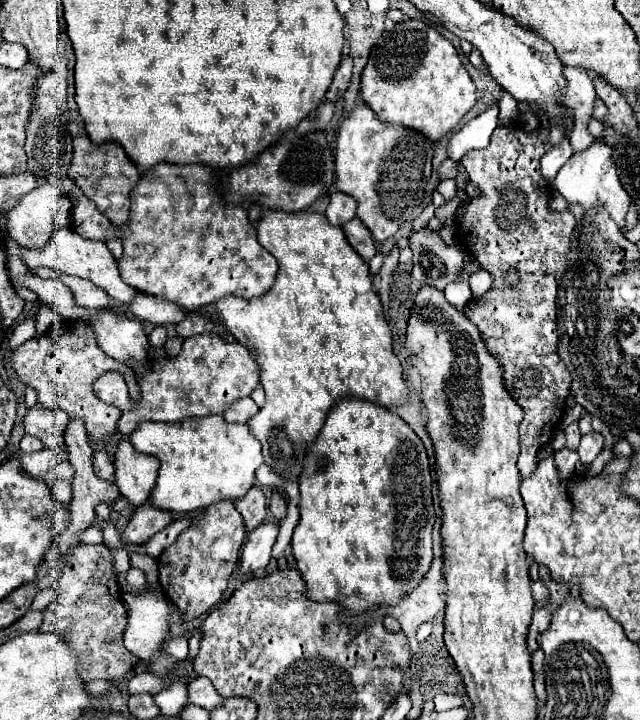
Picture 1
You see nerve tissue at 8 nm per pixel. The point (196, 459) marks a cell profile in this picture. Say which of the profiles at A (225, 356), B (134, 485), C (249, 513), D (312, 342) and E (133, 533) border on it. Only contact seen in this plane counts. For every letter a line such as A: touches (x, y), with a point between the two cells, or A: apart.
A: touches (170, 422)
B: touches (147, 454)
C: touches (244, 494)
D: touches (257, 440)
E: touches (161, 509)

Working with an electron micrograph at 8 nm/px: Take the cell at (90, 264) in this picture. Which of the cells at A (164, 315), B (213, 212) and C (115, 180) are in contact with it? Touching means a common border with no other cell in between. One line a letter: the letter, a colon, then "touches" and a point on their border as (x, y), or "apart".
A: touches (132, 300)
B: touches (87, 238)
C: apart

